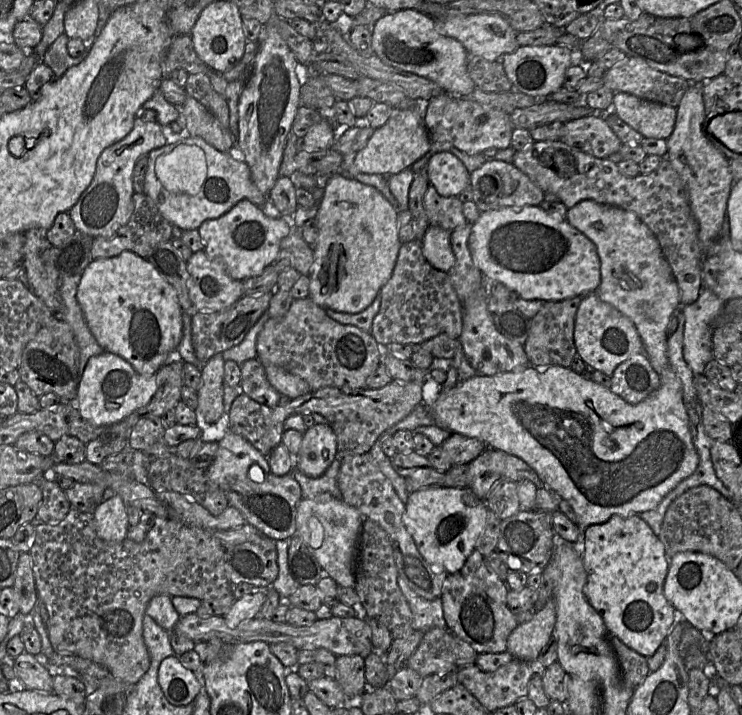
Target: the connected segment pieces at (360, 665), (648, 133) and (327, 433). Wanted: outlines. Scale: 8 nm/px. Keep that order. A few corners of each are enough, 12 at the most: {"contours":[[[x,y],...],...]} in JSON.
{"contours":[[[338,655],[335,680],[348,697],[367,684],[364,658]],[[614,92],[611,110],[644,137],[667,140],[677,109]],[[328,424],[302,435],[297,469],[325,473],[337,455]]]}

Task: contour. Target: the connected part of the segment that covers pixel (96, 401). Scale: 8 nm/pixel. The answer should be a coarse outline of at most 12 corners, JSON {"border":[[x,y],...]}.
{"border":[[104,351],[89,358],[74,403],[92,425],[150,402],[156,374]]}

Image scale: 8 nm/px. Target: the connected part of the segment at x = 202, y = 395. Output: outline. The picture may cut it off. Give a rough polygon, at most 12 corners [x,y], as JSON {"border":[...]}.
{"border":[[225,360],[203,363],[196,416],[214,424],[223,414]]}

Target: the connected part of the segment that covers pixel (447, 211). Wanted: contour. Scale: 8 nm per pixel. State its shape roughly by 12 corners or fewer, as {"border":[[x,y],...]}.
{"border":[[433,186],[424,196],[430,226],[452,231],[469,223],[463,200]]}

